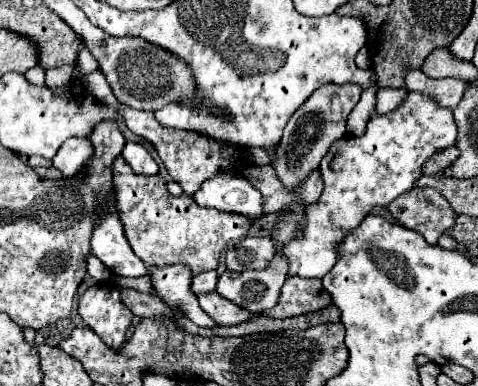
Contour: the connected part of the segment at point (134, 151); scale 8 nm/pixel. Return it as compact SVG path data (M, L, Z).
M126 141L122 157L132 167L132 171L138 173L138 175L156 175L158 173L156 161L150 157L150 153L146 151L146 147L142 147L140 143Z

